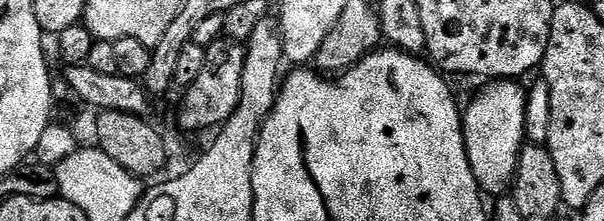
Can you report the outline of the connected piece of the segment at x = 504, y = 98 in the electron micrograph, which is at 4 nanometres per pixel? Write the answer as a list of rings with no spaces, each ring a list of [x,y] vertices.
[[[489,81],[485,88],[463,111],[465,152],[471,173],[477,178],[478,188],[486,196],[497,197],[506,190],[517,170],[517,156],[521,154],[525,138],[525,97],[522,84],[517,81]]]

